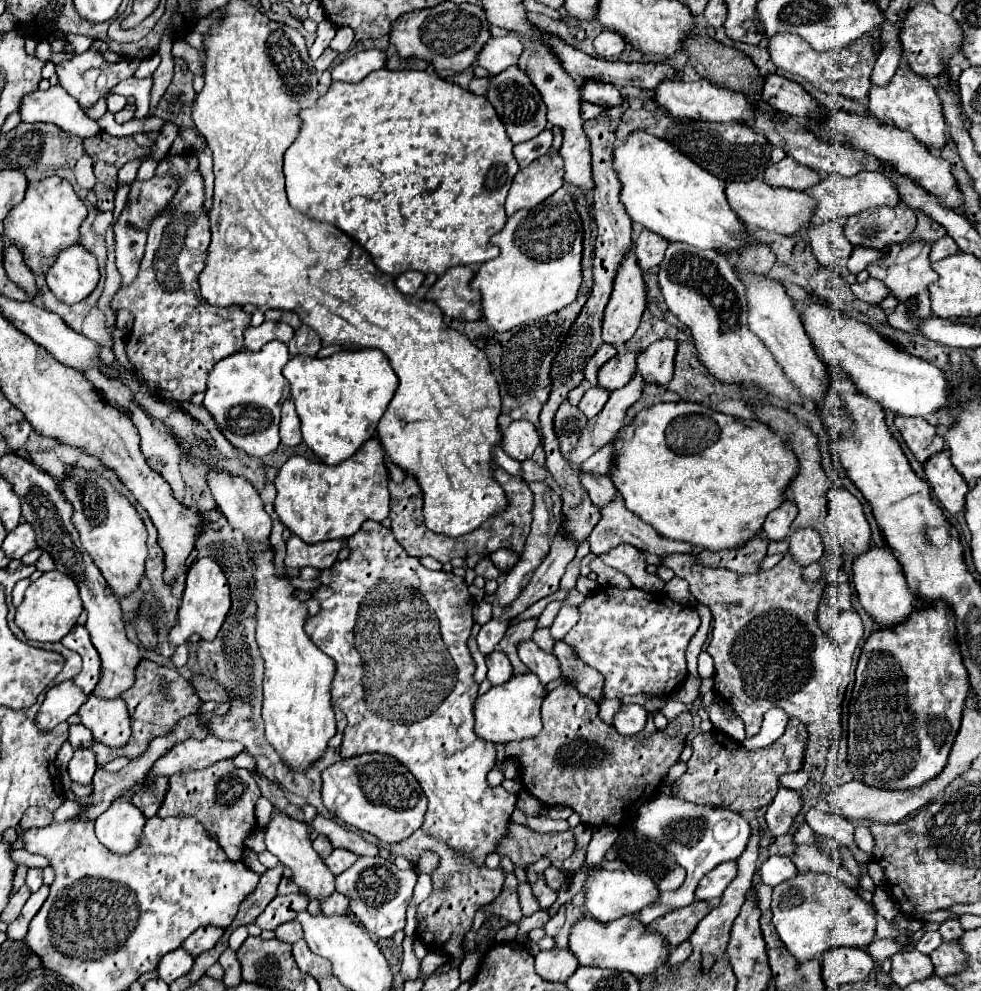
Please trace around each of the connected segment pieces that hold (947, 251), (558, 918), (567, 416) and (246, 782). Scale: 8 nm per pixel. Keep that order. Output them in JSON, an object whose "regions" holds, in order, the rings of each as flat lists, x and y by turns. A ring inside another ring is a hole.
{"regions":[[[943,236,935,244,931,244,931,262,937,262,941,256,945,256,945,258,947,256,953,256,955,250,959,250,957,244,951,242,949,236]],[[562,905,561,908,557,910,557,914,555,914,555,916,553,916,553,918,551,918,551,920,549,920,547,924,545,924,546,935,555,938,559,930,564,925,566,918,565,914,566,914,565,905]],[[563,402,559,406,555,414,555,432,559,436,561,452,565,456,569,456,571,450,577,446,585,426,587,426,587,418,577,410,577,406,571,406,569,402]],[[229,760,215,762,203,770,189,770,169,778,169,788,163,798,163,804,157,812,159,818,163,816,183,816,191,814,197,816,203,826,217,836,219,846,225,850,231,862,239,862,245,850,245,838,255,830,255,804,261,798,259,786,253,774,245,768,231,766]]]}

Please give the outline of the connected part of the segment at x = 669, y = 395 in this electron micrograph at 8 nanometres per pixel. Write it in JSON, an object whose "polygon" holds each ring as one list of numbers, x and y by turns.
{"polygon":[[645,384,645,390,643,390,643,396,639,398,639,402,635,402,629,410,627,410,627,418,633,420,637,416,637,412,641,412,645,406,653,406,657,402,679,402,679,394,677,392,671,392,667,390,665,386,659,386,659,384]]}

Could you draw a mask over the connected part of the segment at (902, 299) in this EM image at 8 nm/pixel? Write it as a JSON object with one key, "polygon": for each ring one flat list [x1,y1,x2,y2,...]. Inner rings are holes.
{"polygon":[[903,242,903,244,891,244,889,254,883,262,867,268,871,278,881,280,891,294,899,300,899,304,887,314,887,320,893,328,899,328,903,332,917,332,921,322,931,318,931,306,929,306,929,286,937,282,937,274,931,268,929,262,929,244,923,242]]}

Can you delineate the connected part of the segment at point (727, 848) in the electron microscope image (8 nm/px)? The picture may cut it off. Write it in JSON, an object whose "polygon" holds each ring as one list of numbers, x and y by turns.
{"polygon":[[677,796,651,798,647,804,643,804,639,808,639,814,637,814,633,826,637,832,645,834,649,840,655,840,663,850,673,854,677,864,687,870,687,878,679,890,661,892,661,898,657,904,651,904,651,906,647,906,647,910,641,910,639,920,643,924,653,922,667,910,683,908,683,906,691,904,695,900,693,892,697,888,699,878,703,878,717,864,739,858,739,854,745,850,747,838,749,838,749,822,741,814,731,812,727,808,711,806,711,804,687,802]]}

